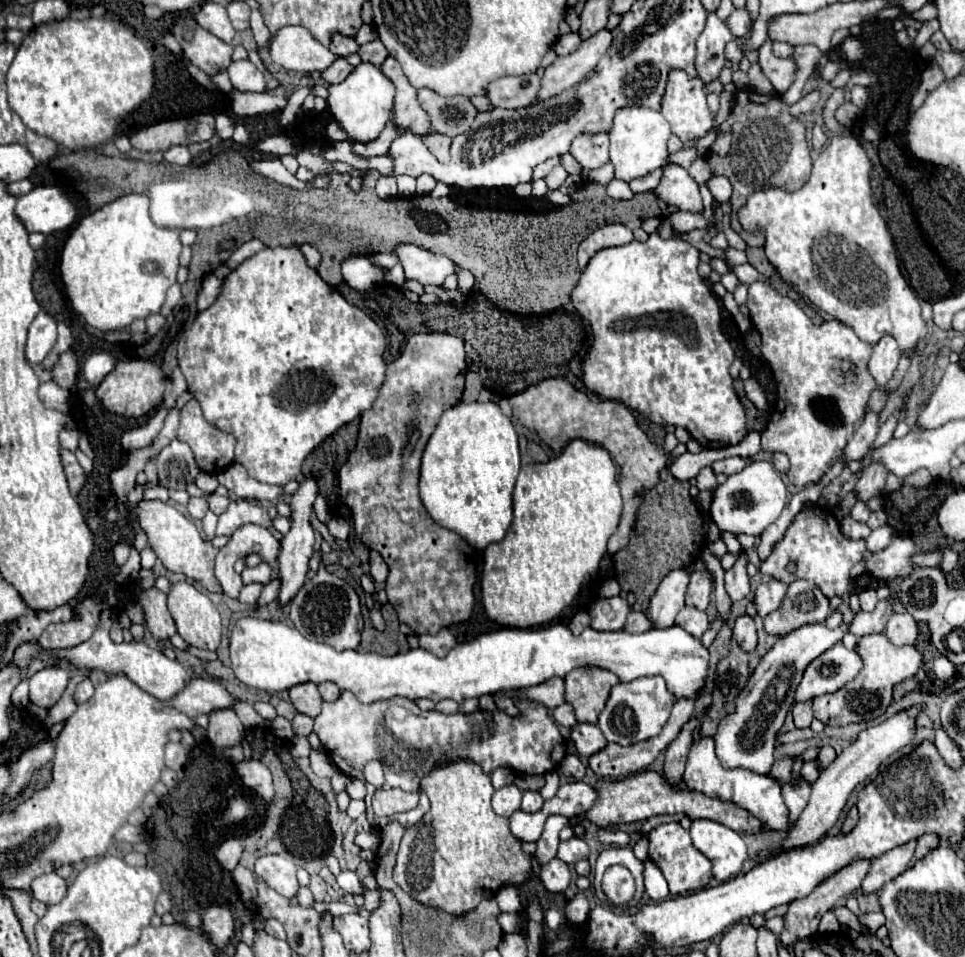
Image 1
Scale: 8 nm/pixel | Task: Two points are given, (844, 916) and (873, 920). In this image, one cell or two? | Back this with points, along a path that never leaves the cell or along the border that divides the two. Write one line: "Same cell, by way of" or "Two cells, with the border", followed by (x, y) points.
Two cells, with the border (859, 917), (859, 921), (865, 926), (867, 926), (867, 928), (869, 928), (869, 930), (873, 934)

